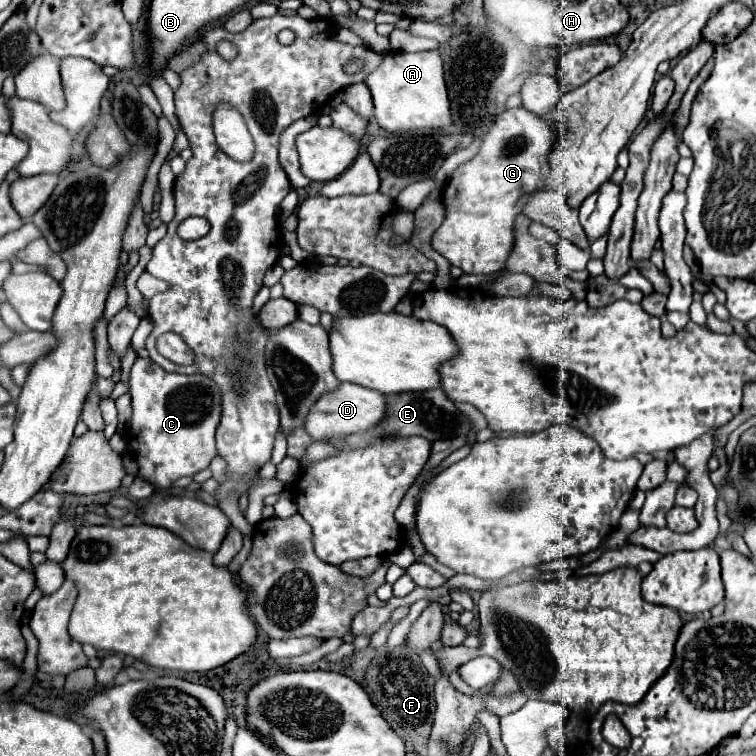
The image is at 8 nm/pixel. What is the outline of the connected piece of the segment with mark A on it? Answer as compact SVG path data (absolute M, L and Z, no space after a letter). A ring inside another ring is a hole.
M438 51L422 53L388 53L382 65L366 81L374 99L374 117L388 133L416 129L446 129L450 119L450 101L444 83L444 69Z

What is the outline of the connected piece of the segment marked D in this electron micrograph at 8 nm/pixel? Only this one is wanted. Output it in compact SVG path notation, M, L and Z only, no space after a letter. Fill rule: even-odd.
M340 383L336 389L326 391L312 405L312 409L306 415L304 427L318 441L326 441L328 437L336 437L336 435L346 437L346 435L352 435L362 429L370 429L376 423L380 423L380 419L384 417L384 409L386 409L386 399L378 391L364 389L354 383Z

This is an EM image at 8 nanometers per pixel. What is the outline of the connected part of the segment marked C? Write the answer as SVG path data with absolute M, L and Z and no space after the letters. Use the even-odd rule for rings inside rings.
M138 357L130 371L130 395L132 395L132 423L130 423L128 447L132 451L132 457L138 461L144 479L148 479L159 490L168 490L176 479L192 477L204 467L208 469L210 461L218 455L214 435L222 417L222 391L212 379L198 373L196 375L168 373L152 359Z

